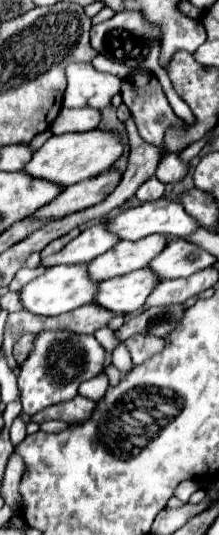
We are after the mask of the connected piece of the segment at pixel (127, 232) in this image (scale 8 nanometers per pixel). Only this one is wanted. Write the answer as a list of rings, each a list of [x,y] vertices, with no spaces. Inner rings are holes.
[[[166,198],[144,202],[136,208],[120,212],[114,220],[110,220],[110,230],[122,240],[140,240],[150,234],[186,236],[198,228],[202,226],[196,218],[186,214],[178,202]]]

